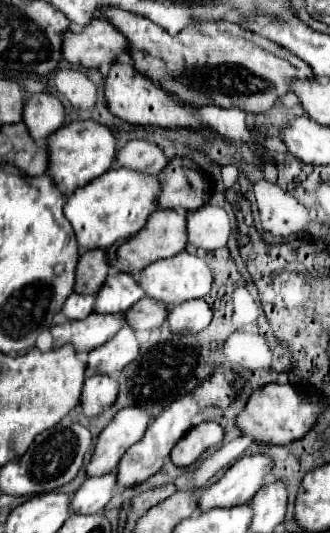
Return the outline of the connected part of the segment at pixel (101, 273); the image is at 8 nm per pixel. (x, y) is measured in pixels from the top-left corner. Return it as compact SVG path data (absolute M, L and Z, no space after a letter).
M85 251L77 263L77 283L75 291L83 295L95 295L105 283L109 273L107 251Z

